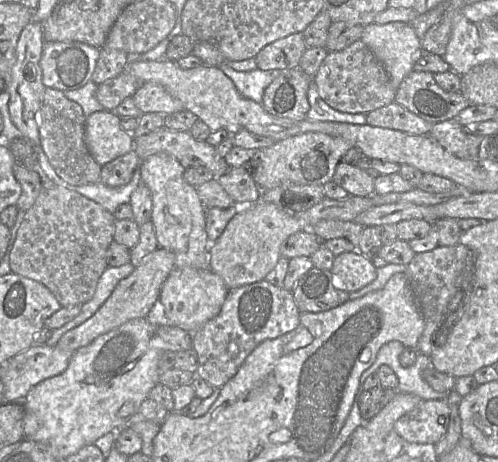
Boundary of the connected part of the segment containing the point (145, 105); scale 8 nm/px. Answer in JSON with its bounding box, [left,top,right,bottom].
[133,82,185,115]

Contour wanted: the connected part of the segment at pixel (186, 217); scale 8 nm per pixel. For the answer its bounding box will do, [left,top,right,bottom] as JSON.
[139,153,209,268]

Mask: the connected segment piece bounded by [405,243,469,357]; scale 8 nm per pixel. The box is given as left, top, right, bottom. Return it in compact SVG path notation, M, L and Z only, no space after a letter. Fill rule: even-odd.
M462 244L436 247L430 251L416 253L406 267L406 276L415 296L420 312L425 321L425 327L417 350L426 355L436 345L436 338L442 332L442 325L449 312L459 308L459 299L462 300L460 281L463 281L463 270L468 261L469 249Z

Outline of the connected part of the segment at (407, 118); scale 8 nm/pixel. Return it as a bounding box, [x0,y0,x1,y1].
[366,101,432,134]

